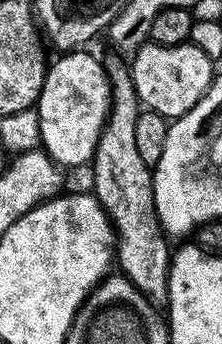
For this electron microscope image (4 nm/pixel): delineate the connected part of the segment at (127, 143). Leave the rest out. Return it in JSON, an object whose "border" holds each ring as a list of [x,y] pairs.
{"border":[[[121,57],[105,59],[106,75],[110,81],[110,114],[106,117],[106,126],[98,141],[94,153],[92,169],[94,169],[94,187],[92,193],[106,210],[110,224],[116,235],[116,262],[121,273],[133,286],[140,288],[140,292],[153,306],[162,308],[169,303],[168,284],[170,283],[170,260],[172,246],[164,233],[162,224],[158,220],[158,213],[154,207],[154,176],[151,167],[144,164],[140,152],[136,149],[136,120],[140,113],[138,93],[132,84],[129,65]]]}

